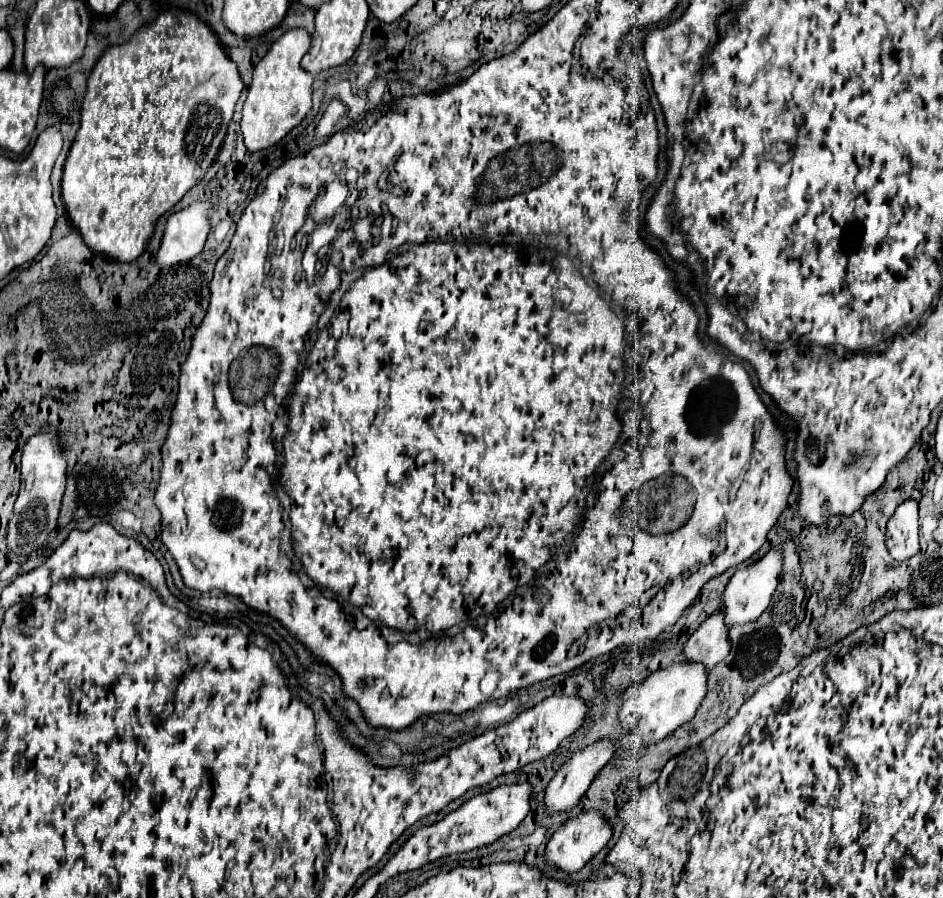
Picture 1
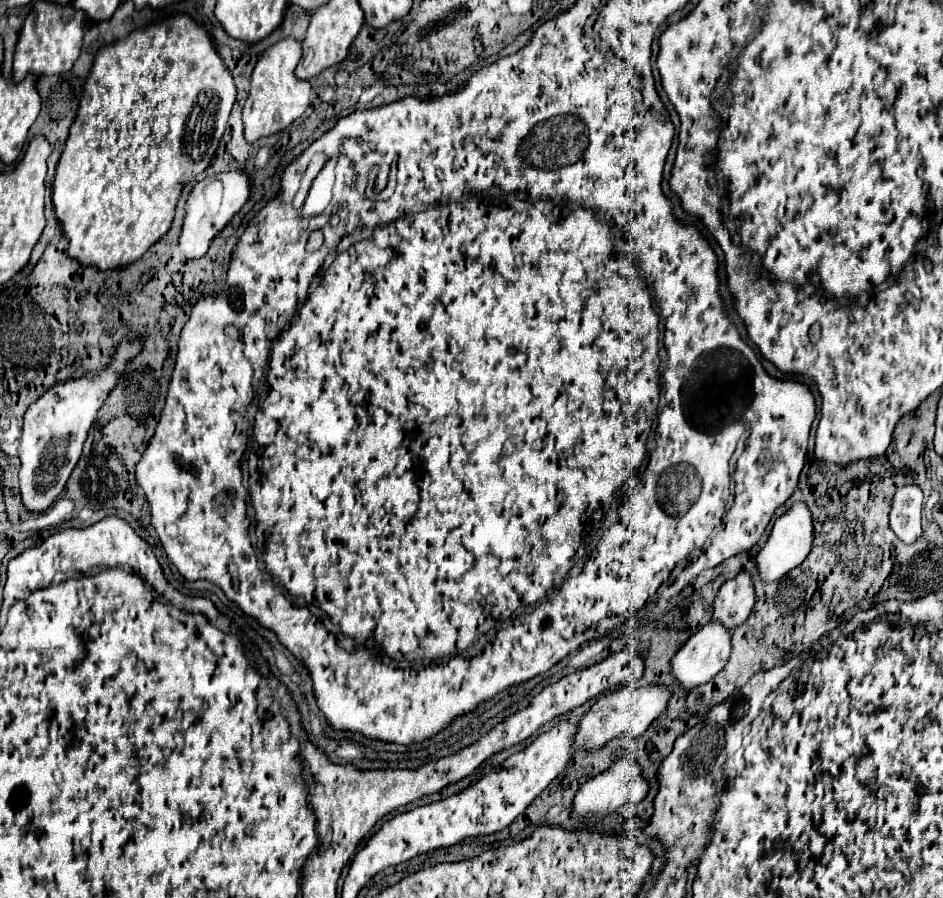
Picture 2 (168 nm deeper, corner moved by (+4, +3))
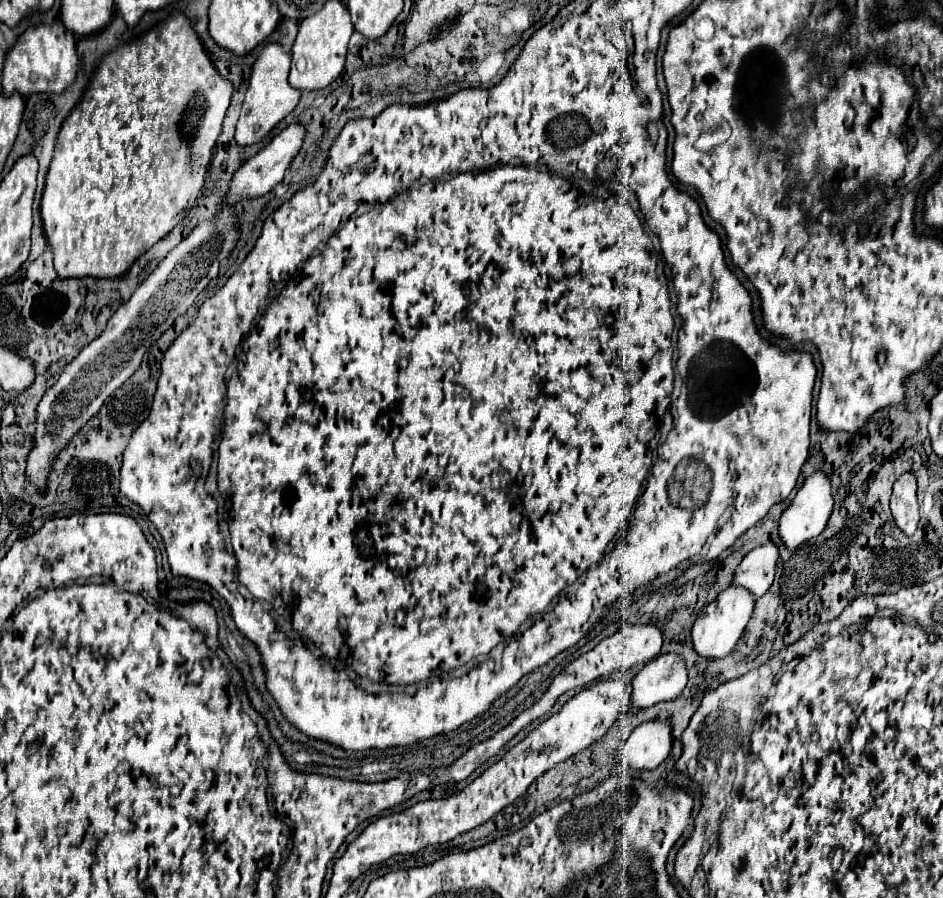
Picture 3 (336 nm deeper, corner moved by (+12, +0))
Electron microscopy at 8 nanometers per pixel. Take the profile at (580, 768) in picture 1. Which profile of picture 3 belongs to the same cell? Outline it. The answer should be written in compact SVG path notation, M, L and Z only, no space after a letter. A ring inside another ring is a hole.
M674 652L660 654L632 680L632 706L648 708L664 700L674 700L686 688L686 682L686 660Z

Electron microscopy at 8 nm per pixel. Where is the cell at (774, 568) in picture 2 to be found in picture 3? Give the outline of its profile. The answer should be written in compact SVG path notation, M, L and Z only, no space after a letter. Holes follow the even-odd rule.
M826 472L810 474L804 486L798 490L796 498L792 500L792 504L784 510L780 518L780 536L782 536L784 546L794 550L800 544L808 542L810 538L816 538L818 534L822 534L832 510L834 510L834 496L832 496L832 486L830 486L830 476Z

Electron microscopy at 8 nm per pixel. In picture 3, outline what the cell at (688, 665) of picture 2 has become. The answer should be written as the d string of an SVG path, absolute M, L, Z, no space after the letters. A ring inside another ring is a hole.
M730 586L722 590L718 598L712 604L708 604L696 618L696 624L692 628L692 640L694 640L696 652L700 656L710 656L710 658L724 658L728 652L732 652L732 648L736 646L738 638L742 636L752 616L754 604L756 604L756 598L752 592L748 592L748 588Z

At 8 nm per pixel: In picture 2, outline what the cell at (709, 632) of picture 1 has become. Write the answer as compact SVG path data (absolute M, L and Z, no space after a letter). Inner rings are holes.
M742 571L738 577L726 581L716 599L714 599L714 613L712 621L722 623L728 631L742 625L754 605L754 589L752 589L752 575Z

